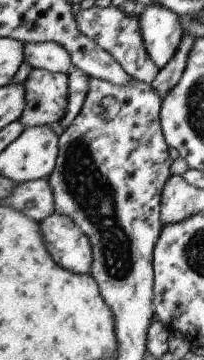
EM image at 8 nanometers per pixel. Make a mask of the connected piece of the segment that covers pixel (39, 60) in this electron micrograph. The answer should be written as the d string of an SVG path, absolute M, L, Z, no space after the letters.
M55 42L24 43L23 53L32 68L66 74L73 69L70 53Z

